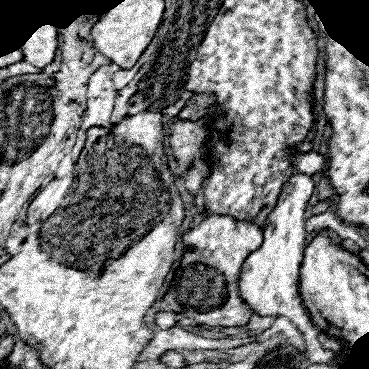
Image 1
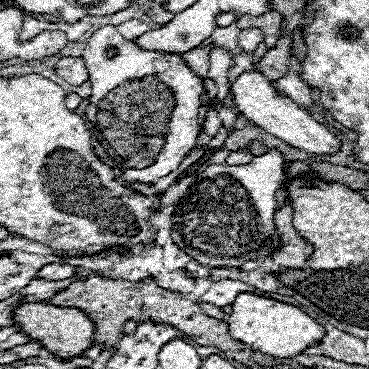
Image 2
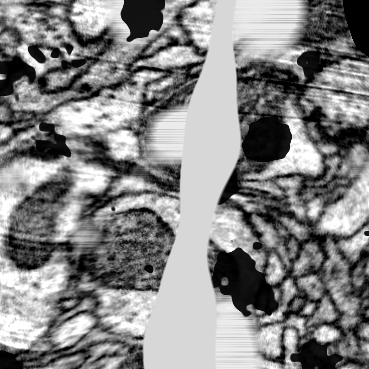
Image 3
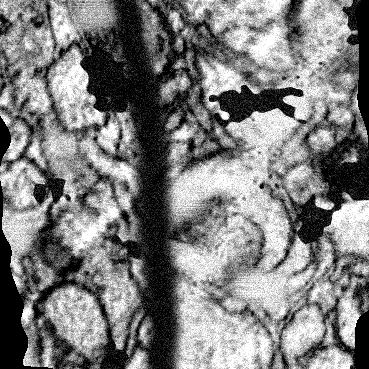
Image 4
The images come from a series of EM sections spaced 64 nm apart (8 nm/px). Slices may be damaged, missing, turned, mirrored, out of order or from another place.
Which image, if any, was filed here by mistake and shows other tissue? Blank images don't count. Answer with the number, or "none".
none

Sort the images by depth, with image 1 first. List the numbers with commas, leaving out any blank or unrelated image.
1, 4, 2, 3

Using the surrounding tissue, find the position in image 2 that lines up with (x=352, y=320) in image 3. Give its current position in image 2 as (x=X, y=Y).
(x=299, y=8)

